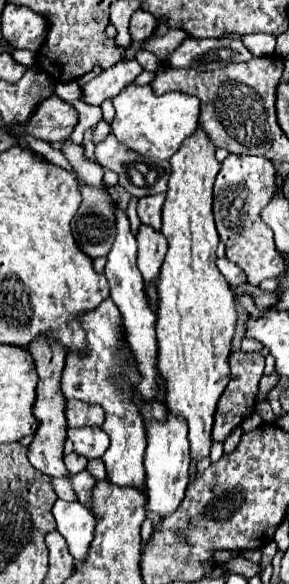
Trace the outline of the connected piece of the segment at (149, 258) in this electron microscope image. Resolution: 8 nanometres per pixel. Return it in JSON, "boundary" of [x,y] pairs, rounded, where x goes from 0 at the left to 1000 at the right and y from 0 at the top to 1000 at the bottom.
{"boundary":[[[488,385],[474,399],[474,420],[481,420],[474,457],[509,488],[536,485],[578,433],[578,409],[550,396],[529,396],[516,385]]]}

